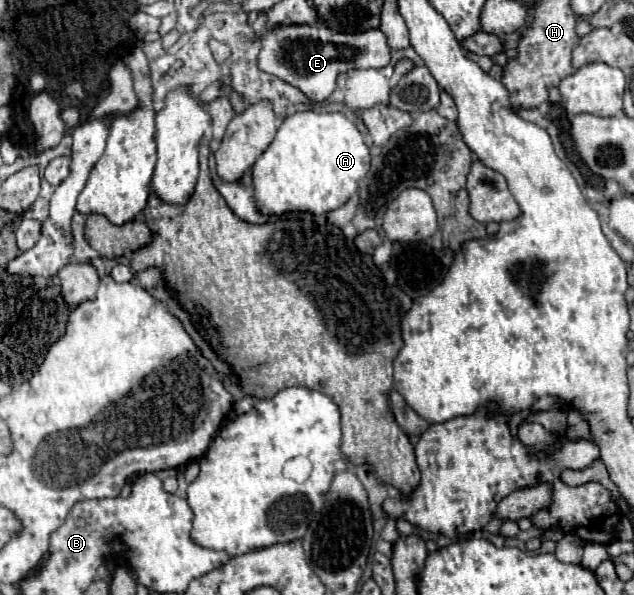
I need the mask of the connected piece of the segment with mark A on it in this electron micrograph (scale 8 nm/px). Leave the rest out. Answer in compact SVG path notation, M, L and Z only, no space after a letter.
M295 112L287 116L277 134L275 140L269 144L269 148L257 158L253 166L253 188L257 206L265 214L283 214L291 210L303 210L313 214L323 214L329 210L335 210L343 206L359 186L359 180L369 172L369 146L363 140L363 134L355 126L353 120L349 120L343 112Z

